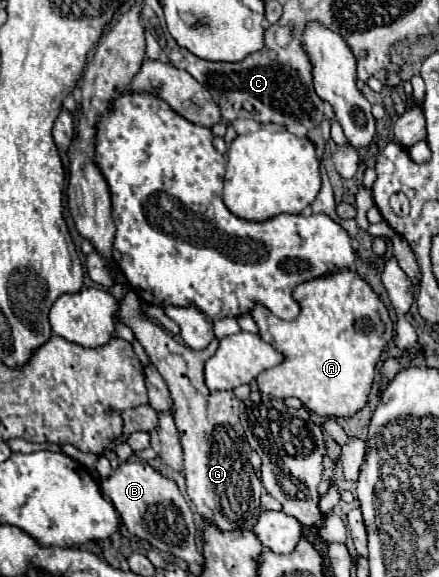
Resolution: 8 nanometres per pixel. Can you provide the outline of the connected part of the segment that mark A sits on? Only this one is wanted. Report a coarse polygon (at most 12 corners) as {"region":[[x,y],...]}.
{"region":[[349,269],[297,285],[297,319],[259,303],[283,355],[261,393],[321,417],[367,403],[393,321]]}

